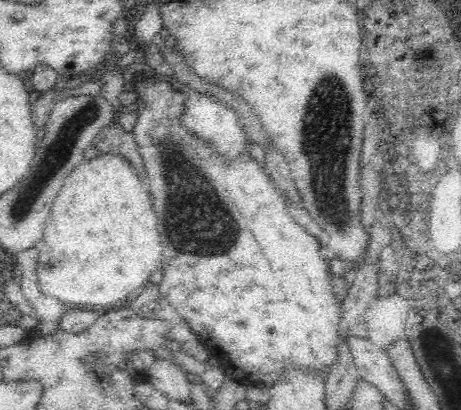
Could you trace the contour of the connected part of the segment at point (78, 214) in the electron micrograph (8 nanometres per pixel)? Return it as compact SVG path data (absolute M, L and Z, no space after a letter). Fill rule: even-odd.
M100 153L94 159L84 159L64 181L48 214L42 239L36 244L39 249L36 279L40 292L60 300L69 308L98 306L106 310L116 308L118 304L126 306L149 282L150 275L163 268L163 244L157 217L152 210L151 194L126 159L112 153Z

